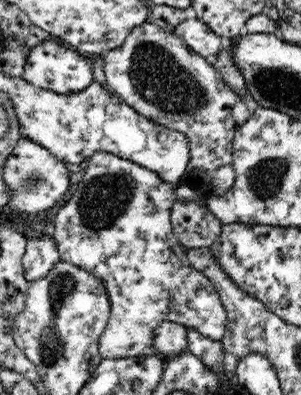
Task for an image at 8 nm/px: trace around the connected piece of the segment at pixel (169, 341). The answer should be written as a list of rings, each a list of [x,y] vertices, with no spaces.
[[[160,322],[154,328],[152,345],[164,356],[178,356],[188,351],[186,327],[177,322]]]

